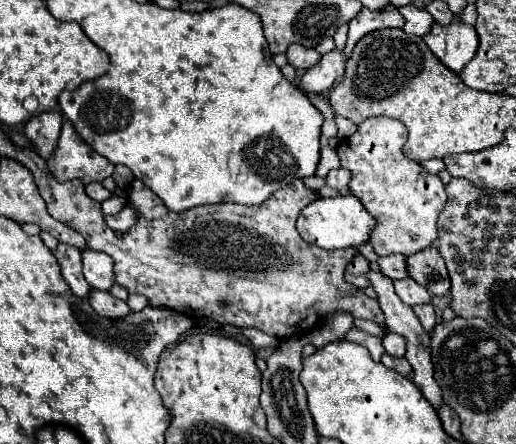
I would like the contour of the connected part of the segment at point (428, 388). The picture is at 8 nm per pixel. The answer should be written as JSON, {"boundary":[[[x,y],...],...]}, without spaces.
{"boundary":[[[370,271],[368,277],[370,277],[370,281],[372,281],[374,291],[378,293],[378,301],[380,301],[380,307],[382,307],[382,311],[384,311],[384,317],[386,317],[386,329],[392,331],[392,333],[398,333],[398,335],[402,335],[402,337],[406,339],[406,349],[408,349],[408,351],[406,351],[406,359],[408,359],[408,363],[412,365],[412,381],[418,385],[418,389],[420,389],[422,395],[430,401],[430,405],[432,405],[434,409],[438,409],[440,403],[442,403],[442,391],[440,391],[440,387],[438,387],[438,383],[434,381],[434,375],[432,375],[430,335],[422,329],[422,325],[420,325],[418,317],[414,315],[412,307],[404,305],[404,303],[396,297],[394,287],[392,287],[392,281],[390,281],[386,275]]]}

